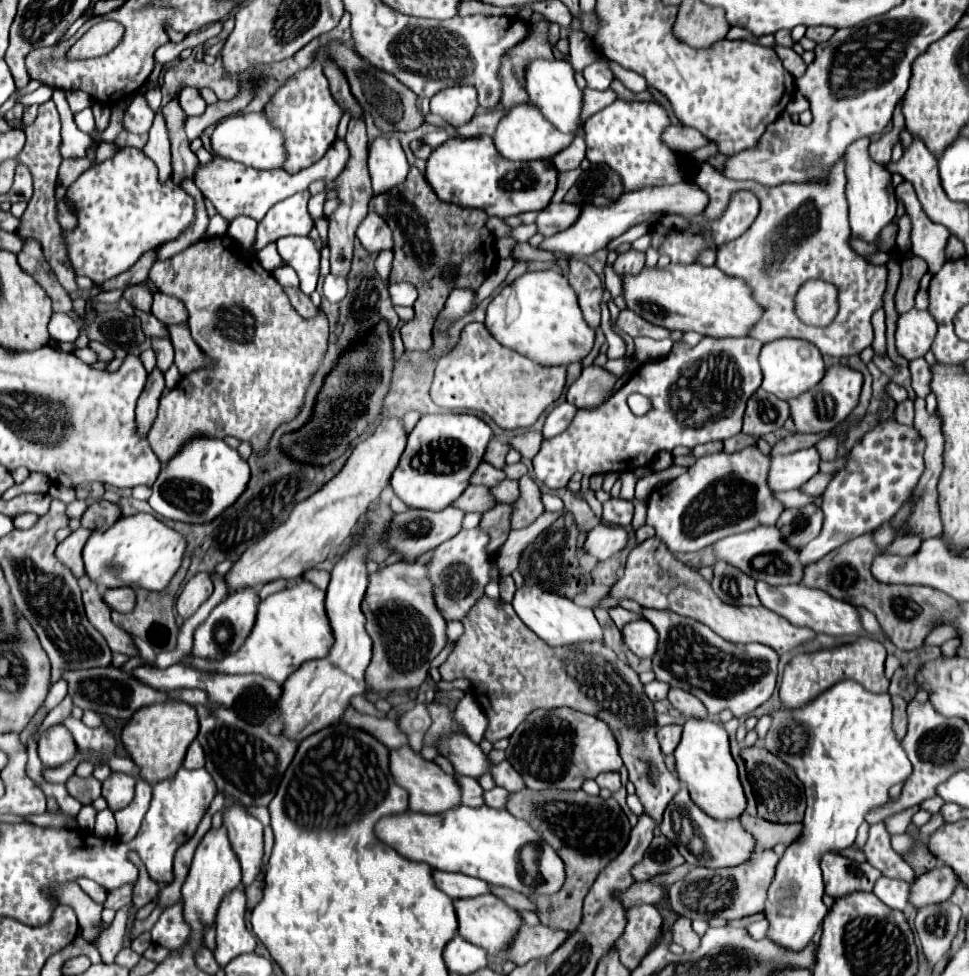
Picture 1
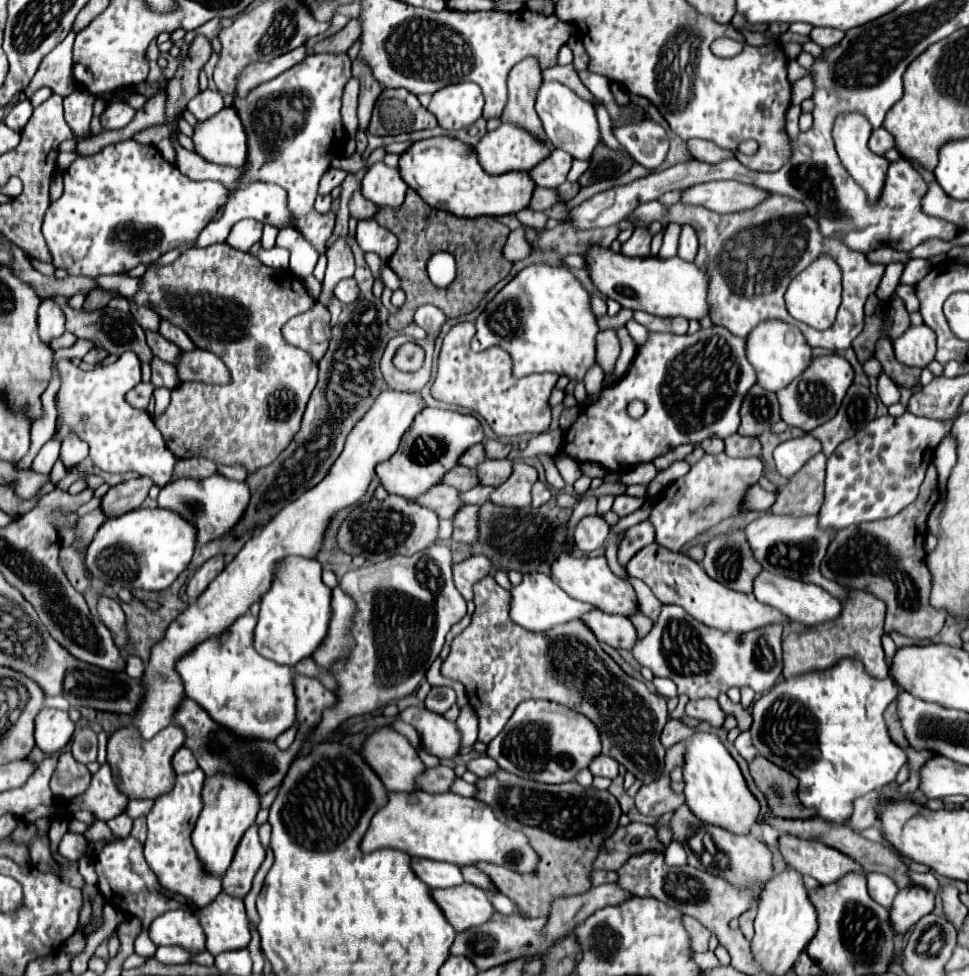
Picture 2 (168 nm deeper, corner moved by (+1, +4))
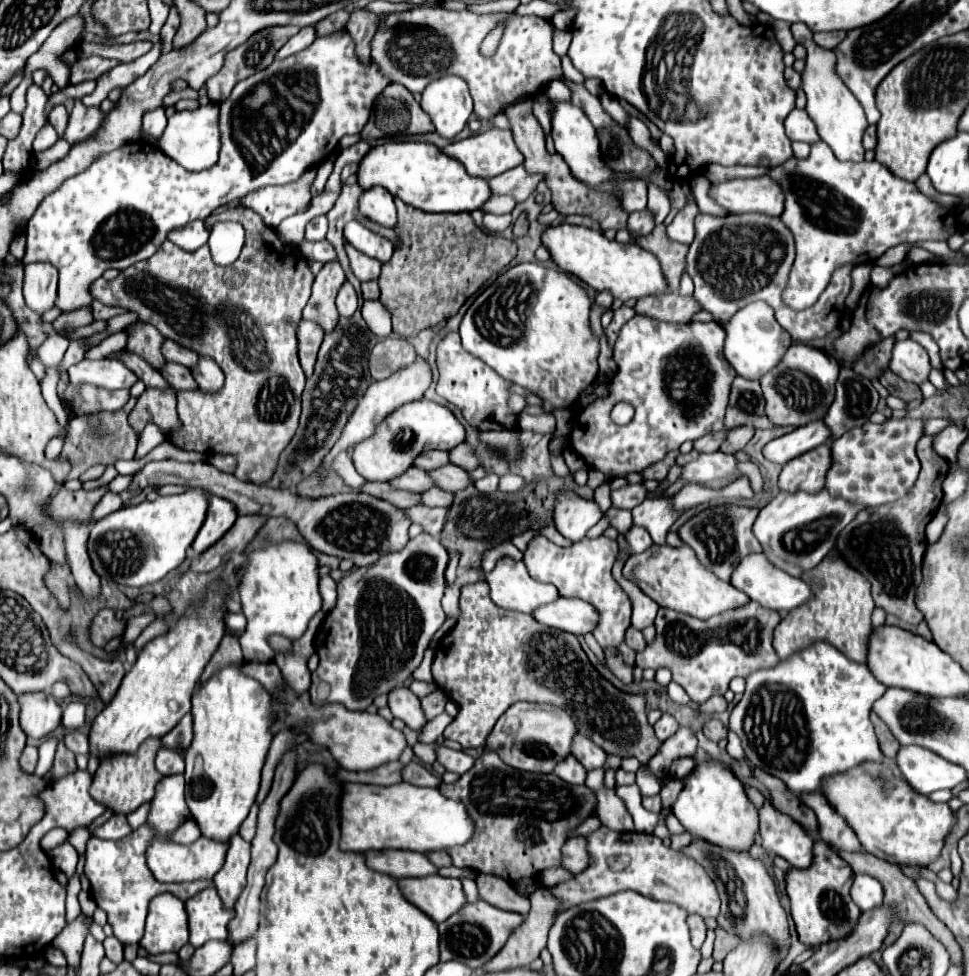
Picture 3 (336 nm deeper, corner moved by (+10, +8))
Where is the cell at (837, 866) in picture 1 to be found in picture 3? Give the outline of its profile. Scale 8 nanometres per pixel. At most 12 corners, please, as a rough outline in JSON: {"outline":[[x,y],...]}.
{"outline":[[768,800],[760,808],[766,850],[810,866],[814,838]]}

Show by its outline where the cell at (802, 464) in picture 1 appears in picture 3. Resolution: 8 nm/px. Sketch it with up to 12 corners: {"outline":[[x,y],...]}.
{"outline":[[822,420],[768,442],[762,454],[776,464],[824,444]]}

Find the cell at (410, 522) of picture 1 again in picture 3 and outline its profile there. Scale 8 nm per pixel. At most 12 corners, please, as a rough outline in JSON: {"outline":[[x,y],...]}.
{"outline":[[148,462],[130,488],[204,488],[238,514],[286,516],[324,554],[374,564],[408,542],[390,502],[302,498],[208,462]]}

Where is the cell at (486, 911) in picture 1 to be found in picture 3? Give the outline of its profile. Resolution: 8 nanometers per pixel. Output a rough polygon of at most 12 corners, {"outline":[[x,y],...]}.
{"outline":[[402,878],[408,902],[444,922],[466,904],[458,878]]}

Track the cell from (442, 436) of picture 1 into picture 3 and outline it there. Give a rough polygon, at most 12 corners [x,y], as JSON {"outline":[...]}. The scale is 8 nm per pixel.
{"outline":[[402,404],[352,450],[366,480],[388,482],[424,450],[464,442],[456,416]]}

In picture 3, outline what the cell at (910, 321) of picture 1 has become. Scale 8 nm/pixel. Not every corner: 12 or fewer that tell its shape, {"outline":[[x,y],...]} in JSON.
{"outline":[[908,338],[894,344],[890,370],[906,382],[928,380],[928,352]]}

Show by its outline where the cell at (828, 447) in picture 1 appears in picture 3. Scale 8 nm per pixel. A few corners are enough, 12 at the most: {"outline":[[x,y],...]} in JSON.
{"outline":[[830,444],[794,460],[780,474],[788,492],[818,492],[830,470]]}

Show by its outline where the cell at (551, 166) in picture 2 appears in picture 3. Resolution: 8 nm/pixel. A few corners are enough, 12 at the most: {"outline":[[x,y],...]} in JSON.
{"outline":[[522,166],[490,178],[494,196],[524,202],[540,184],[538,174]]}

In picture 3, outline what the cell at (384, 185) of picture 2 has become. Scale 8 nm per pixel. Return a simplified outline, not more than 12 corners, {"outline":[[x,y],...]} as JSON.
{"outline":[[378,186],[362,192],[360,214],[380,226],[398,222],[394,198]]}

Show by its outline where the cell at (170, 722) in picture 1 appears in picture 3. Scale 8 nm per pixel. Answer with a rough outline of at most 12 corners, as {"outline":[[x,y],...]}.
{"outline":[[158,738],[102,760],[90,796],[114,814],[154,798]]}

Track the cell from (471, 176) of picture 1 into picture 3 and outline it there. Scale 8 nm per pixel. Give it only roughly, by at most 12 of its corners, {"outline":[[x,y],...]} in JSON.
{"outline":[[384,142],[358,162],[382,186],[424,212],[472,212],[490,198],[426,142]]}

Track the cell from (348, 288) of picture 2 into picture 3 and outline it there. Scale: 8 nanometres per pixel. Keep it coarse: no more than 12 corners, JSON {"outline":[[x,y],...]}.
{"outline":[[348,282],[340,288],[336,306],[350,318],[358,306],[356,292]]}

